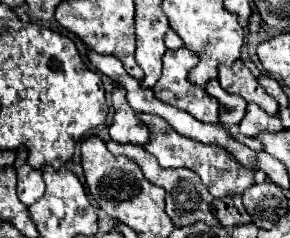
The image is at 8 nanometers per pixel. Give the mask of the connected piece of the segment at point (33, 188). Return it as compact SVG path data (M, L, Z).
M27 148L17 150L17 196L23 204L35 204L43 192L45 192L45 182L41 176L41 170L35 170L27 164Z

